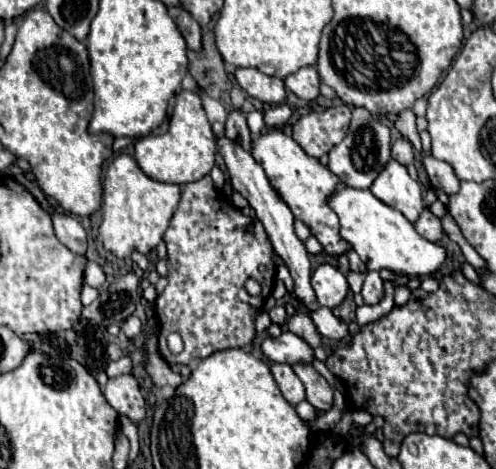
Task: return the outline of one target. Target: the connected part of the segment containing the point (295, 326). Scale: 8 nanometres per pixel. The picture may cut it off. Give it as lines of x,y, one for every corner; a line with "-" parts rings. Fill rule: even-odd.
297,311
297,313
289,319
287,325
289,325
289,331
291,331
291,333
299,335
301,339
305,339
313,349
323,345
323,343
321,343
321,335
319,335
319,331
317,331
317,327
315,327
315,323
313,323
313,319
311,319
309,313

